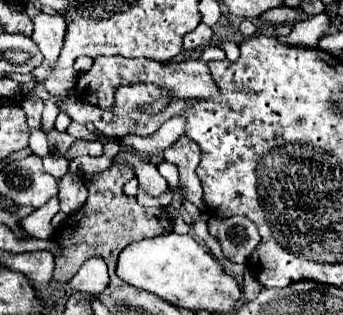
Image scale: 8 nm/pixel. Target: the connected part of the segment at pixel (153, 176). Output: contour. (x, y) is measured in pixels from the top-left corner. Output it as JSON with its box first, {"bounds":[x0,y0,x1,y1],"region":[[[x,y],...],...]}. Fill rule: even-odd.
{"bounds":[114,151,167,197],"region":[[[123,151],[123,153],[119,153],[115,157],[114,161],[122,161],[133,167],[133,171],[135,171],[135,175],[139,179],[139,187],[147,195],[159,197],[159,195],[163,195],[167,191],[167,181],[159,175],[157,167],[151,161],[137,155],[135,151]]]}

